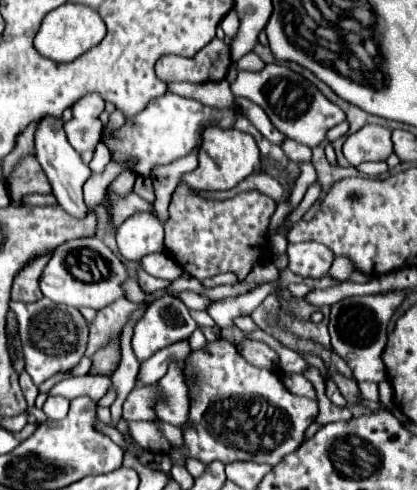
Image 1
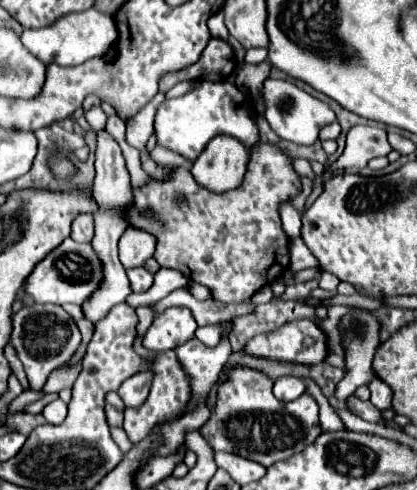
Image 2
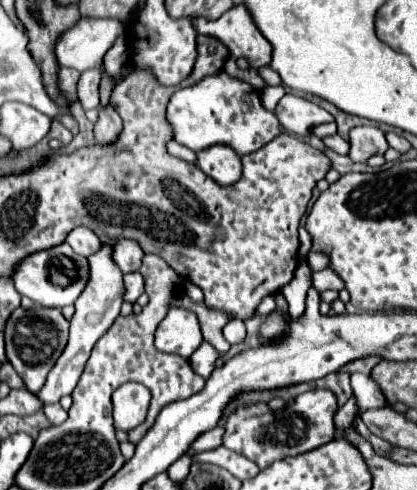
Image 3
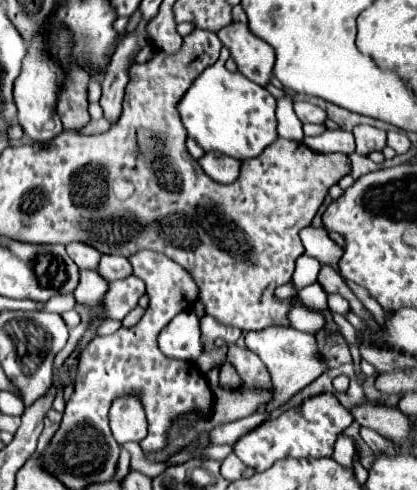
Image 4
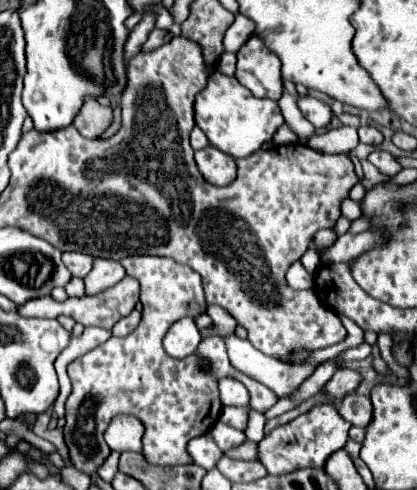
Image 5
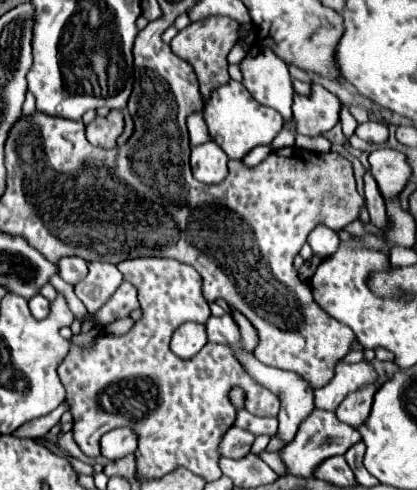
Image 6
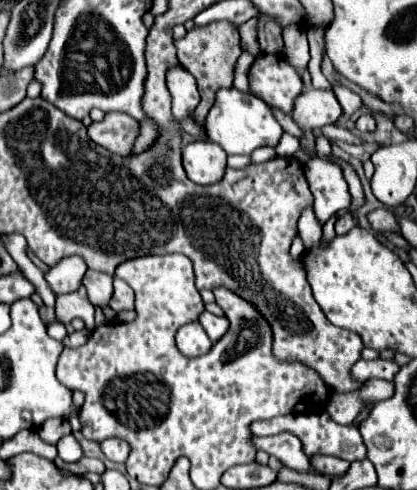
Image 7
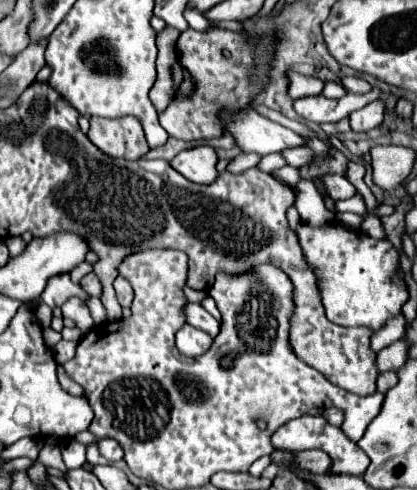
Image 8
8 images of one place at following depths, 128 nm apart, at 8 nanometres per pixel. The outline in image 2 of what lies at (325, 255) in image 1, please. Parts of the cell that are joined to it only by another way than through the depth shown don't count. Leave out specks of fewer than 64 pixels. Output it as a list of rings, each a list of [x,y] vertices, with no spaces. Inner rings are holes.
[[[294,238],[290,240],[290,270],[298,272],[304,268],[312,268],[318,266],[318,260],[312,256],[312,252],[308,250],[308,246],[302,242],[302,238]]]

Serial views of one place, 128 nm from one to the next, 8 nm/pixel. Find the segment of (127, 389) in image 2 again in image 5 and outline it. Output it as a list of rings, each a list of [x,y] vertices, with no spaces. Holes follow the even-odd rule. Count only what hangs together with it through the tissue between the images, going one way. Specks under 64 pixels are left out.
[[[116,416],[110,426],[104,432],[104,440],[114,452],[126,452],[142,450],[142,434],[144,426],[138,418],[134,416]],[[204,434],[200,438],[194,438],[190,444],[188,444],[188,452],[190,456],[194,458],[194,464],[210,470],[212,466],[216,466],[218,458],[222,456],[220,448],[214,444],[212,436],[210,434]]]

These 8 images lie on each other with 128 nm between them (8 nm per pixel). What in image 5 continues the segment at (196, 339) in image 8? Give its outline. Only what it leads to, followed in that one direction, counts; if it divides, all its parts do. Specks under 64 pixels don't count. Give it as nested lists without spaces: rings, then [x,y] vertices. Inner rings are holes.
[[[182,318],[174,322],[164,338],[164,350],[172,358],[186,358],[196,352],[202,336],[192,318]]]

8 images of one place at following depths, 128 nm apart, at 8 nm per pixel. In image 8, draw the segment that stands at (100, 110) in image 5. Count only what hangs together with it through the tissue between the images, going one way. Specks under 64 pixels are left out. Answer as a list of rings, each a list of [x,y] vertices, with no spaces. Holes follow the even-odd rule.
[[[136,116],[124,118],[90,118],[88,140],[106,156],[140,160],[148,152],[144,130]]]

